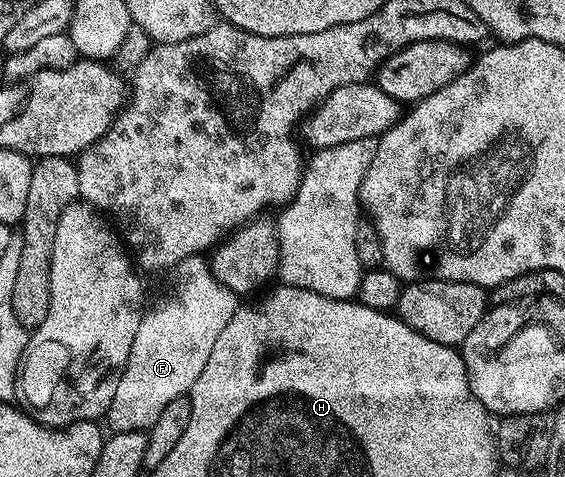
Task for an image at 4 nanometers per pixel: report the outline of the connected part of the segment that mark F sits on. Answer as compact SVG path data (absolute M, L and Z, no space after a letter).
M186 266L173 295L150 306L141 316L139 333L131 345L131 353L117 382L112 399L108 400L110 432L148 432L161 414L172 408L180 395L192 391L211 349L215 337L223 333L230 312L225 311L227 292L204 266Z

